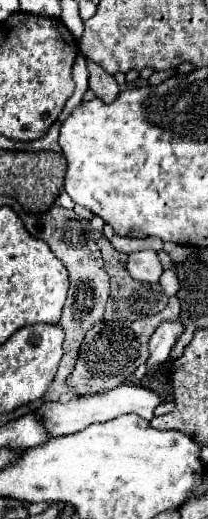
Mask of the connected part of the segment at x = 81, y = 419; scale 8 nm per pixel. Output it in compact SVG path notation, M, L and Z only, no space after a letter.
M119 385L117 389L111 389L101 395L91 395L91 397L81 397L81 399L71 397L69 401L43 403L39 409L35 409L35 415L45 425L45 431L49 435L71 435L71 433L77 433L77 431L89 427L91 423L105 423L105 421L111 421L125 413L135 413L150 422L153 419L153 409L159 403L161 403L159 395L153 393L151 389L135 387L135 385Z

